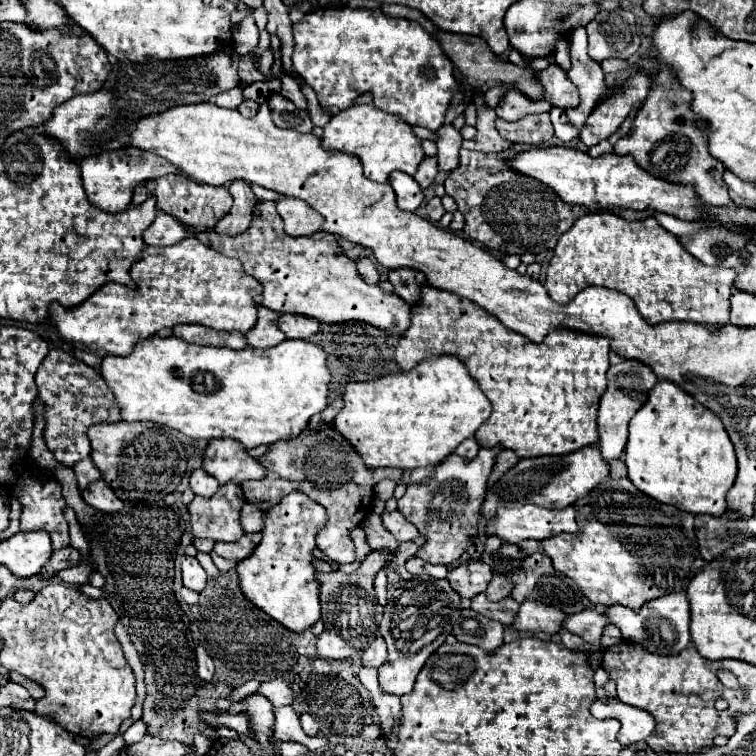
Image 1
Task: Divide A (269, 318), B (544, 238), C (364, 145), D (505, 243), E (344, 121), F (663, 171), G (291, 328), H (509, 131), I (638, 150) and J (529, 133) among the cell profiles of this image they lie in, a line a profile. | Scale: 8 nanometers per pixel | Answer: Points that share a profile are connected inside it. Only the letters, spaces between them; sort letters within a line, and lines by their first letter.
A
B D
C E
F I
G
H J

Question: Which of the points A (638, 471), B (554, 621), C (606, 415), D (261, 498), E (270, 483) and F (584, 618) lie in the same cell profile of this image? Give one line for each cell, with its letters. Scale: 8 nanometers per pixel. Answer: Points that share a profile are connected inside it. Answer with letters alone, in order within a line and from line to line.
A
B
C
D E
F

